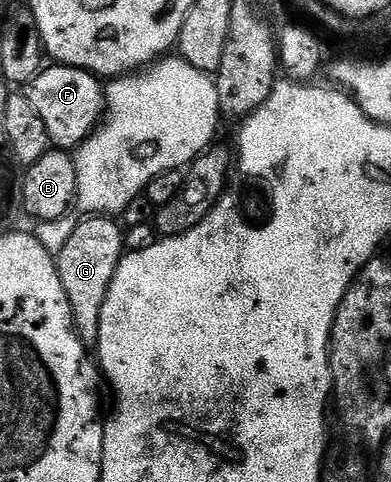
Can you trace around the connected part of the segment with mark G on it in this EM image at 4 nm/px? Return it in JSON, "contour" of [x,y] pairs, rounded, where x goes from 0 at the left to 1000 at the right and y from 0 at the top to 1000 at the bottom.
{"contour":[[[286,450],[207,452],[197,475],[179,488],[179,500],[138,531],[159,600],[169,600],[169,616],[179,624],[194,689],[220,716],[256,710],[261,633],[271,633],[281,591],[322,529],[317,481],[320,473]]]}

